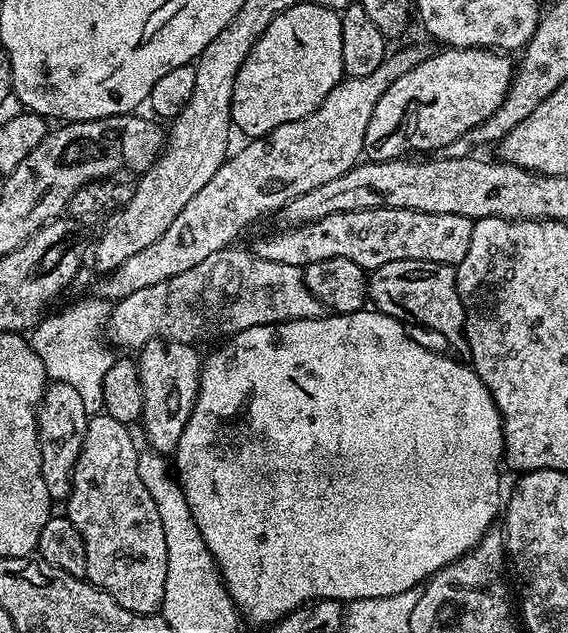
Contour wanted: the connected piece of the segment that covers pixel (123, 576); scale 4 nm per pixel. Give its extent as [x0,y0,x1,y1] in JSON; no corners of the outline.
[65,413,167,615]

